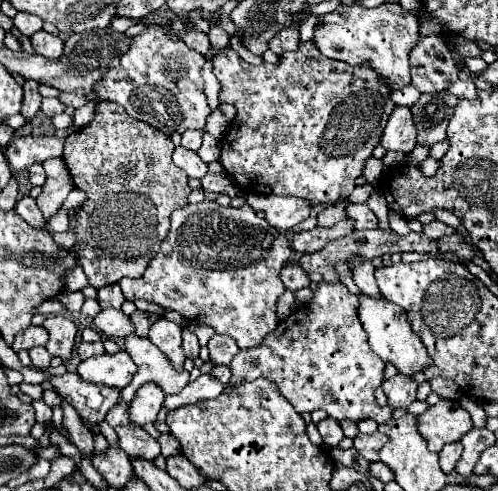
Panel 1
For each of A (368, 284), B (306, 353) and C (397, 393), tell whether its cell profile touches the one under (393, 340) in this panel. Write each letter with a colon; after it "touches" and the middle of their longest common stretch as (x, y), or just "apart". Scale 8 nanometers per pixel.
A: touches (369, 295)
B: touches (366, 333)
C: touches (405, 375)

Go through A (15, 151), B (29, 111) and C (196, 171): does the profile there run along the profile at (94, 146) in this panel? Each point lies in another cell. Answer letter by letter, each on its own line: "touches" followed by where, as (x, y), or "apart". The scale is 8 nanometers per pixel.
A: touches (62, 147)
B: apart
C: touches (177, 164)

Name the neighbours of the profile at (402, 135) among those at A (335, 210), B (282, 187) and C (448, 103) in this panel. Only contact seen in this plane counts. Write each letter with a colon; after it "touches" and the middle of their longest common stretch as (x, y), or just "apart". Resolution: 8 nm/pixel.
A: apart
B: touches (386, 123)
C: touches (414, 124)

